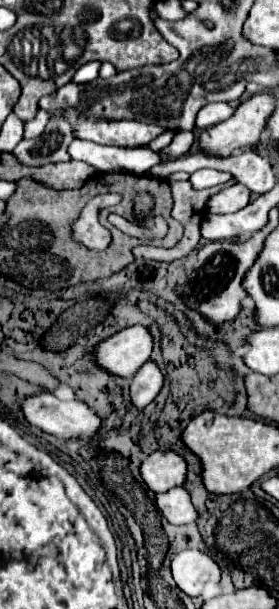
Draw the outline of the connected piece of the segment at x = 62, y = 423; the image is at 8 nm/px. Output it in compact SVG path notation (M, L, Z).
M38 392L20 398L26 420L56 438L92 438L100 418L80 400L60 400L52 392Z

